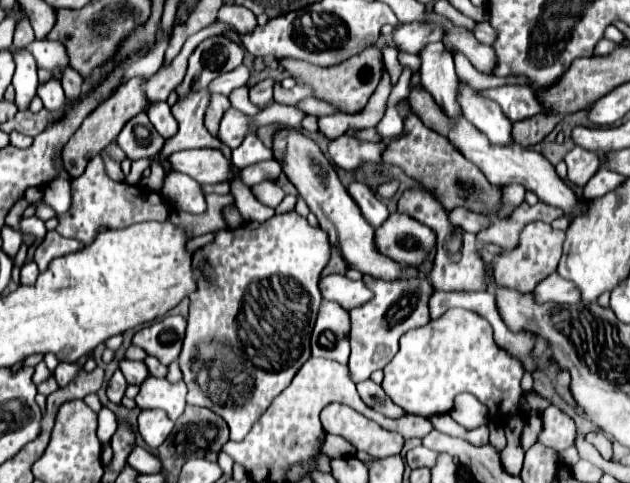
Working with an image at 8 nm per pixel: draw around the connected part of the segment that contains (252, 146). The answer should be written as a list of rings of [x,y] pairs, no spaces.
[[[249,136],[249,144],[241,144],[238,148],[232,151],[232,163],[237,168],[245,168],[245,166],[251,166],[251,164],[257,164],[257,162],[263,162],[263,160],[269,160],[271,156],[265,156],[263,154],[263,142],[257,138],[257,136]]]

